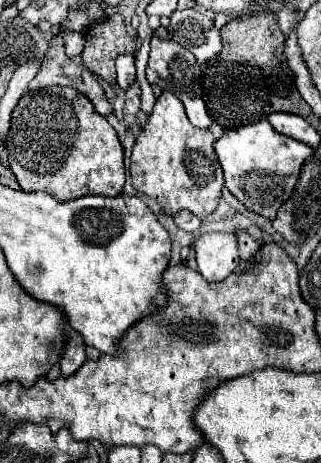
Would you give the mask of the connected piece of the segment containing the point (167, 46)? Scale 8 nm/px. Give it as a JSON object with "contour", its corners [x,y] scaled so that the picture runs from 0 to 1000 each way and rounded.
{"contour":[[[477,80],[470,84],[470,114],[464,114],[464,136],[458,136],[458,175],[495,184],[502,192],[526,192],[539,197],[576,227],[583,253],[607,274],[626,279],[651,279],[657,270],[657,253],[645,244],[645,231],[632,222],[632,197],[626,197],[626,149],[614,140],[614,127],[601,123],[601,114],[589,114],[589,106],[551,97],[533,84],[495,84]]]}

